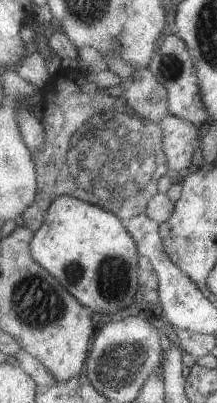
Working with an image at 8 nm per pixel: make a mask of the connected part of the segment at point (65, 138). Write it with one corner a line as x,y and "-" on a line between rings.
60,67
54,74
50,75
51,79
45,88
43,88
42,102
42,124
46,129
46,144
41,150
33,152
33,159
36,161
36,172
38,175
38,192
35,203
25,211
23,219
25,225
29,226
34,232
39,231
45,223
48,215
48,209
52,203
61,196
68,195
73,199
85,200
85,203
96,204
97,207
108,209
110,212
116,213
122,220
129,221
136,215
145,215
149,209
149,203
152,202
153,196
157,195
157,181
169,171
168,157
164,150
164,129
160,123
153,120
142,118
136,111
126,103
125,98
119,96
113,97
99,92
97,85
83,73
78,72
75,68

